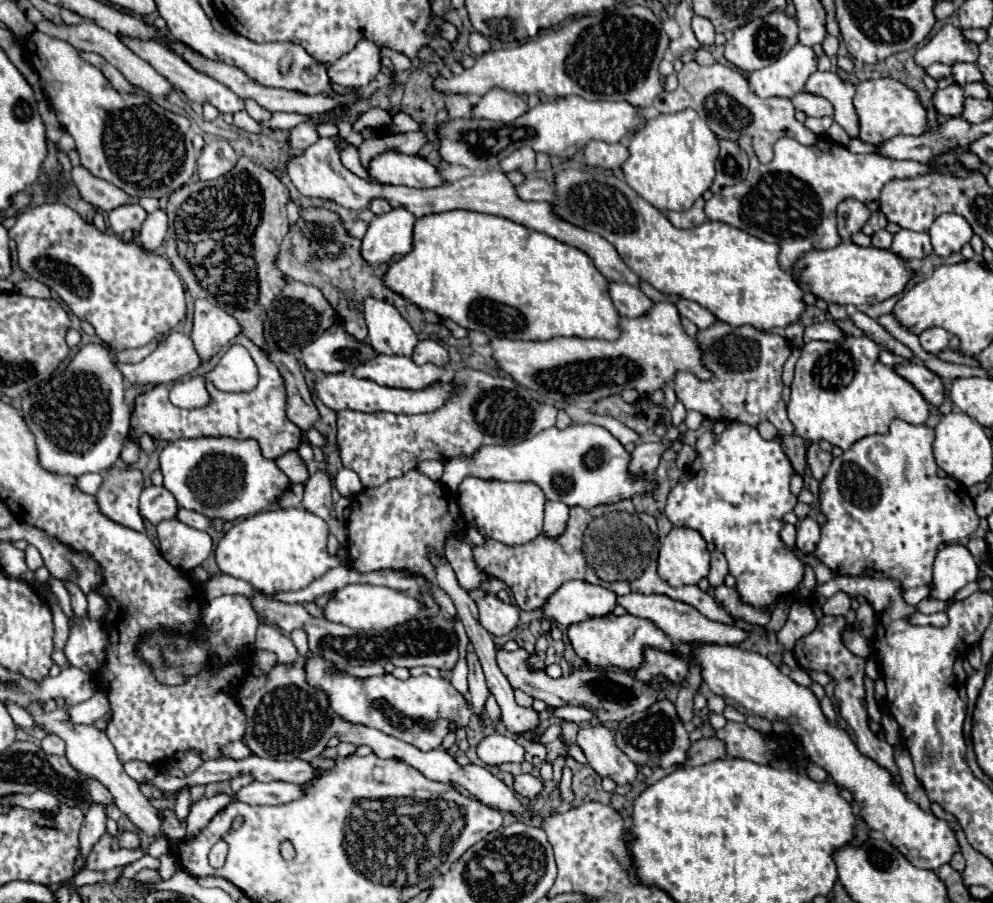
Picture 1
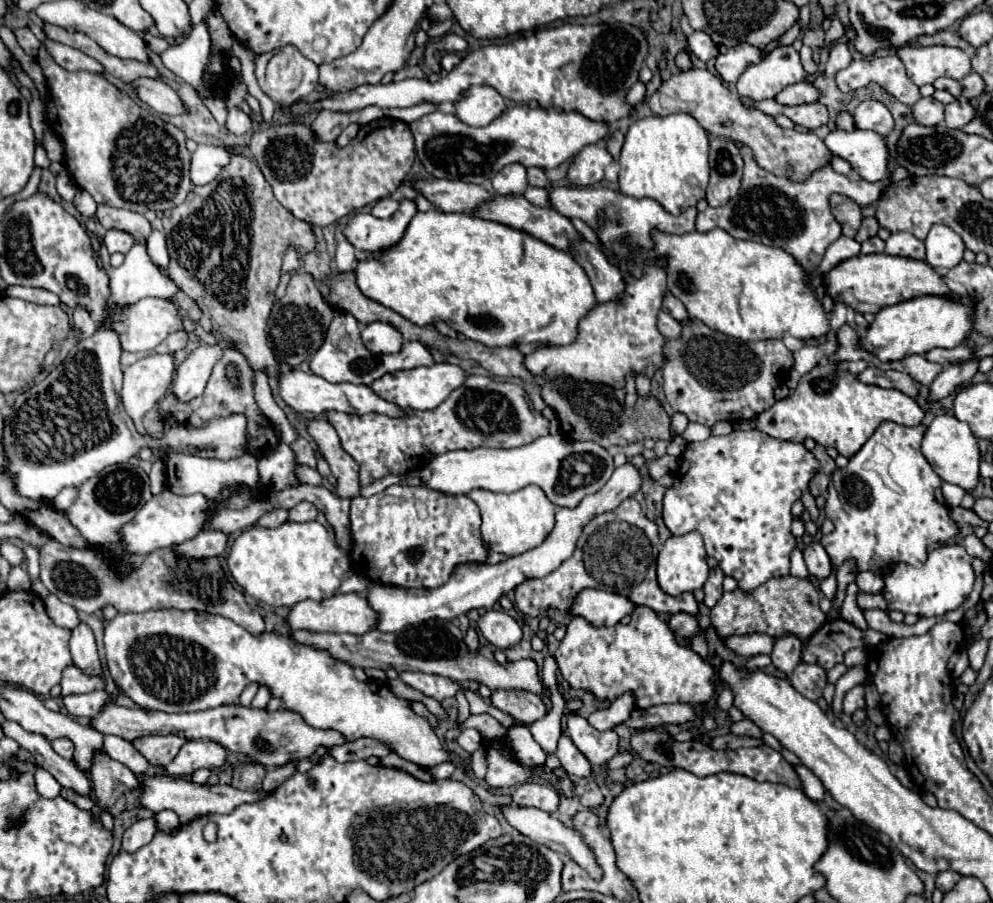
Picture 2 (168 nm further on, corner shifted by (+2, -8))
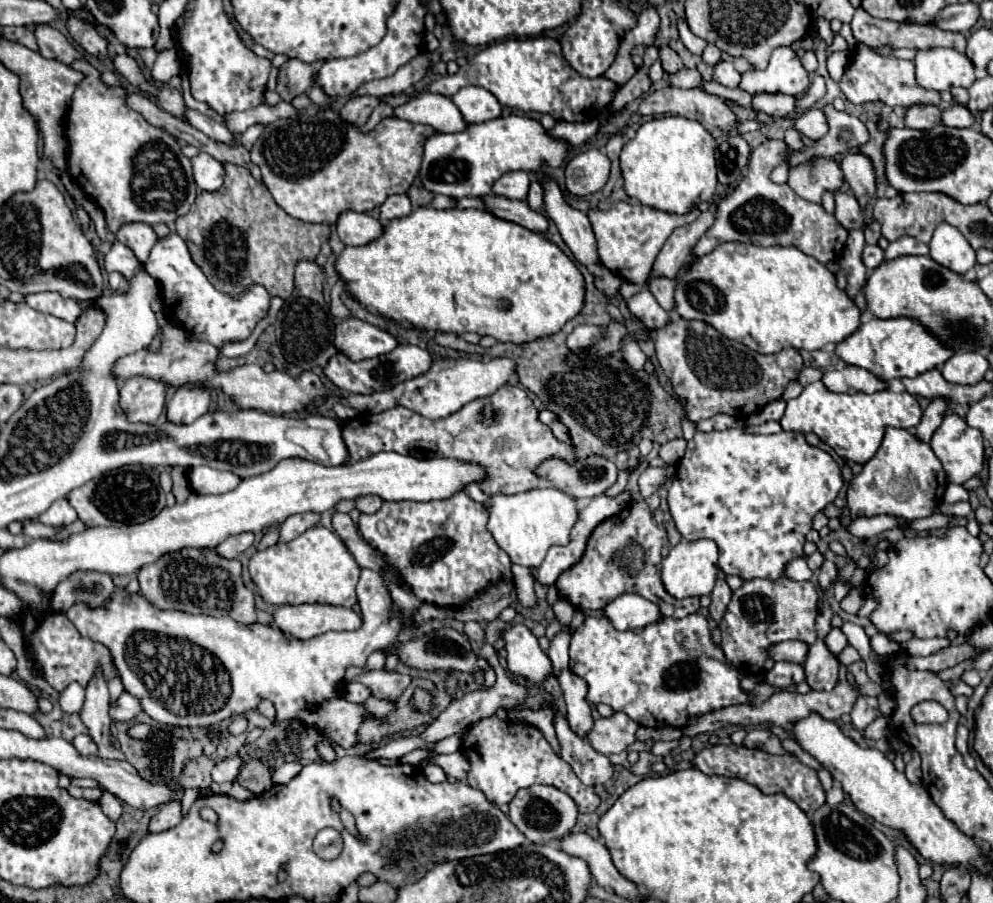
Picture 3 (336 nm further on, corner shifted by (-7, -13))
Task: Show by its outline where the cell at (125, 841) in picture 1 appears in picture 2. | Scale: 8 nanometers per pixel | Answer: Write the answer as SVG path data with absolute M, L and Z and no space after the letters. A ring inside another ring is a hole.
M143 818L143 820L133 822L123 834L123 850L125 852L139 850L141 846L149 844L149 840L153 838L155 832L157 832L155 818Z

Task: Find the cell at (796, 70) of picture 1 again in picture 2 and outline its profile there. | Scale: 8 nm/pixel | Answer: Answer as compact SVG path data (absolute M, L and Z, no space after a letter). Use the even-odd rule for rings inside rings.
M779 46L759 64L751 64L737 80L735 88L741 96L765 100L777 96L783 88L797 84L805 78L799 52L793 46Z

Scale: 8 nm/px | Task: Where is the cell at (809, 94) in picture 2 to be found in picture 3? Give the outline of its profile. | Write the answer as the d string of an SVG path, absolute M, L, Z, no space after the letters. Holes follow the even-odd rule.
M760 93L754 95L754 109L762 111L770 117L786 117L796 109L796 97L786 97L782 93Z

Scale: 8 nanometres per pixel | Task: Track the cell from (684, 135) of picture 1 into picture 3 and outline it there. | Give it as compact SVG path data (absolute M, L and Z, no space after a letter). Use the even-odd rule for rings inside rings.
M674 115L650 119L640 125L636 137L630 139L620 153L624 189L628 197L638 199L642 205L686 215L700 203L710 203L716 195L714 151L714 137L698 121Z

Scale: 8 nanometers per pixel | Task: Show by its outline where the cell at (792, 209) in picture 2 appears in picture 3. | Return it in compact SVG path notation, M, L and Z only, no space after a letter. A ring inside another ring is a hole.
M768 139L752 151L748 173L734 187L734 191L718 203L714 225L700 237L694 247L696 257L710 253L716 245L724 241L742 241L762 247L796 247L802 253L818 259L820 263L830 263L842 255L848 231L836 221L834 215L826 213L820 203L800 199L788 185L772 183L768 179L768 161L772 159L784 159L784 141Z

